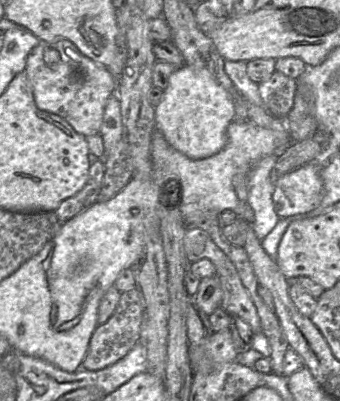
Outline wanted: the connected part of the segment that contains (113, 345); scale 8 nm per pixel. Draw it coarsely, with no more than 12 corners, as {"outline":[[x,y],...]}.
{"outline":[[121,293],[98,324],[81,368],[104,369],[138,342],[143,295]]}

